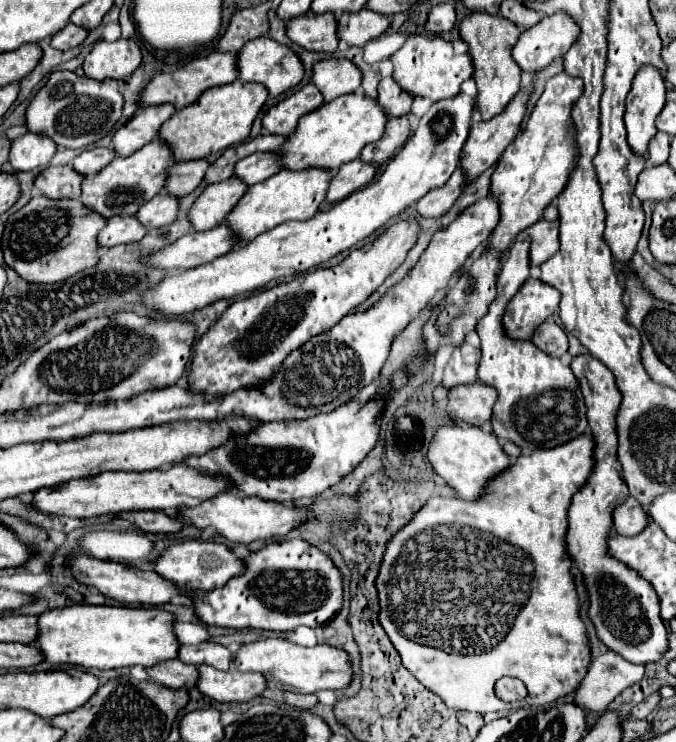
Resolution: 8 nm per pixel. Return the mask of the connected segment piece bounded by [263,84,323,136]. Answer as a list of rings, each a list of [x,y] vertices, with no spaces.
[[[307,84],[299,92],[287,96],[285,100],[281,100],[273,108],[269,108],[263,116],[263,128],[269,134],[289,136],[295,130],[297,120],[303,114],[319,108],[321,104],[323,104],[321,92],[313,84]]]

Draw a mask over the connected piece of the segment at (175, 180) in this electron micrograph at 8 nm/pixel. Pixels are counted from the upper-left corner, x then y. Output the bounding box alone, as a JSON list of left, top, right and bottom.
[163,160,207,196]

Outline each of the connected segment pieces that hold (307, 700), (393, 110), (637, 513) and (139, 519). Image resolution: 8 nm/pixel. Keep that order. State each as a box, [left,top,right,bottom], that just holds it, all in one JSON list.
[[281,692,317,710],[377,78,413,118],[613,498,649,536],[115,510,183,534]]

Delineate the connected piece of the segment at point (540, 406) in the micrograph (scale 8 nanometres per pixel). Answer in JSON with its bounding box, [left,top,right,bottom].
[477,242,587,452]

